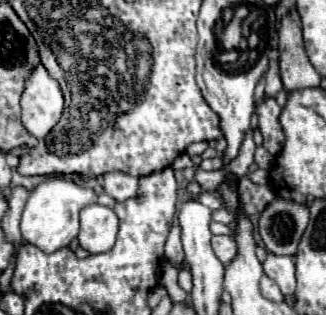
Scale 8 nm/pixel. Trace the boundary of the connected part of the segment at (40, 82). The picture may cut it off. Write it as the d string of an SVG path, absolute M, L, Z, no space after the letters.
M42 64L32 70L32 76L22 94L22 124L38 140L58 124L64 110L60 84L52 80Z

